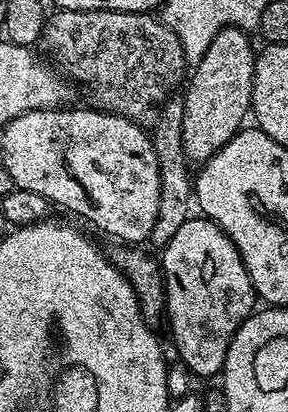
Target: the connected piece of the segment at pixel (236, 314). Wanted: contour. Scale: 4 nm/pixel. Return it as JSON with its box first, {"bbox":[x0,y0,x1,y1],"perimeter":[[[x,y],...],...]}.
{"bbox":[159,215,257,377],"perimeter":[[[192,215],[186,223],[182,223],[178,227],[178,231],[174,231],[174,235],[162,247],[164,257],[159,258],[161,269],[164,270],[164,299],[166,302],[166,322],[168,321],[168,329],[172,332],[172,345],[176,348],[176,353],[180,356],[180,361],[193,373],[196,377],[212,377],[221,372],[224,368],[224,360],[226,359],[226,351],[230,347],[230,343],[234,339],[234,335],[238,331],[238,327],[247,317],[252,316],[254,306],[257,304],[256,288],[250,283],[250,275],[246,271],[246,267],[242,263],[242,255],[238,255],[238,247],[234,247],[234,243],[225,235],[224,232],[214,222],[208,220],[203,215]]]}

